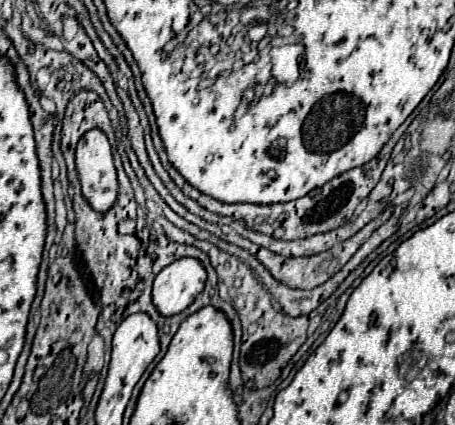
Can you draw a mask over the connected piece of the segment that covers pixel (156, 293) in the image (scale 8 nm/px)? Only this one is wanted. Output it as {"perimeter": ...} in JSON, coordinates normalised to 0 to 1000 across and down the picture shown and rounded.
{"perimeter":[[[396,607],[365,631],[338,659],[334,711],[352,739],[378,744],[413,725],[444,687],[453,664],[453,635],[431,607]]]}

